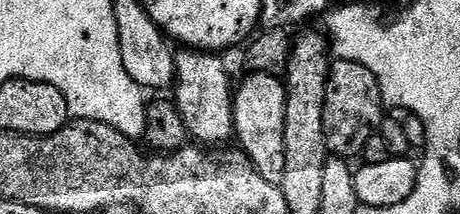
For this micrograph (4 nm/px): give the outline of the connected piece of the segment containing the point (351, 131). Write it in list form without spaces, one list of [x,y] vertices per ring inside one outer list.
[[[334,59],[330,64],[330,75],[326,79],[324,105],[324,137],[327,152],[339,159],[357,160],[364,145],[368,145],[372,136],[379,134],[383,118],[384,104],[380,81],[376,81],[372,69],[356,61]]]

